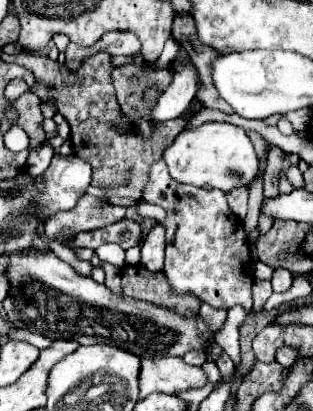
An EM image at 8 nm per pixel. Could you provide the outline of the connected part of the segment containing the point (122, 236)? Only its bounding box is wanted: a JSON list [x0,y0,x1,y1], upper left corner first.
[70,219,142,249]

